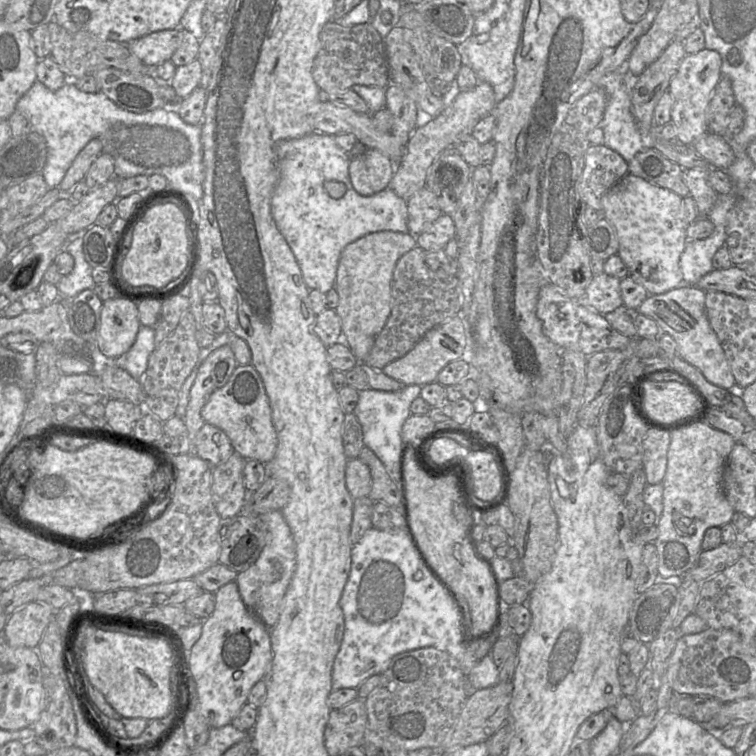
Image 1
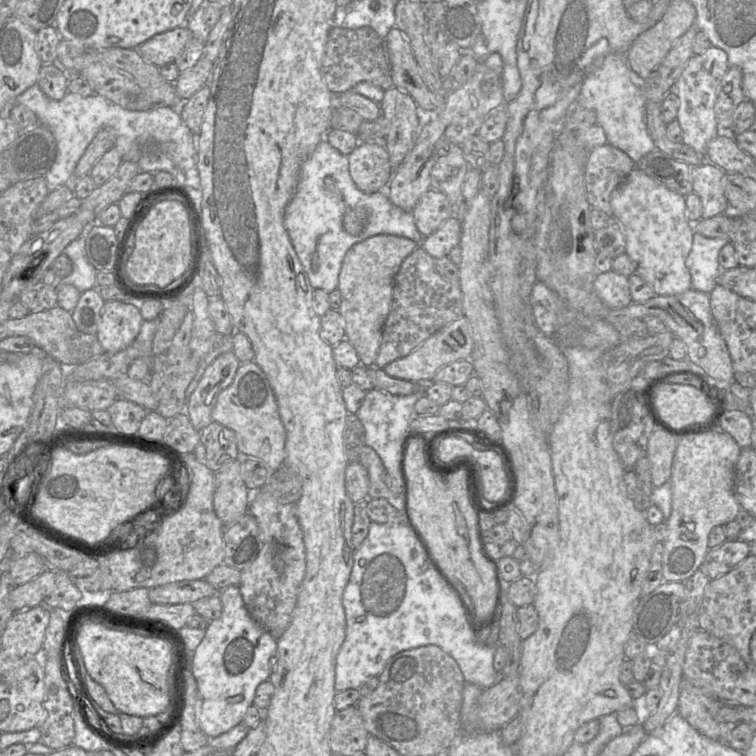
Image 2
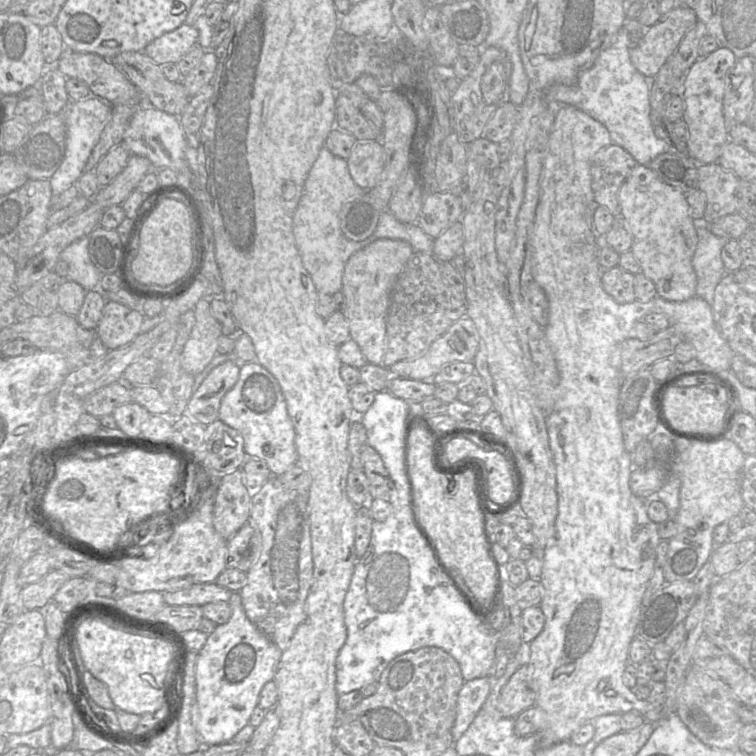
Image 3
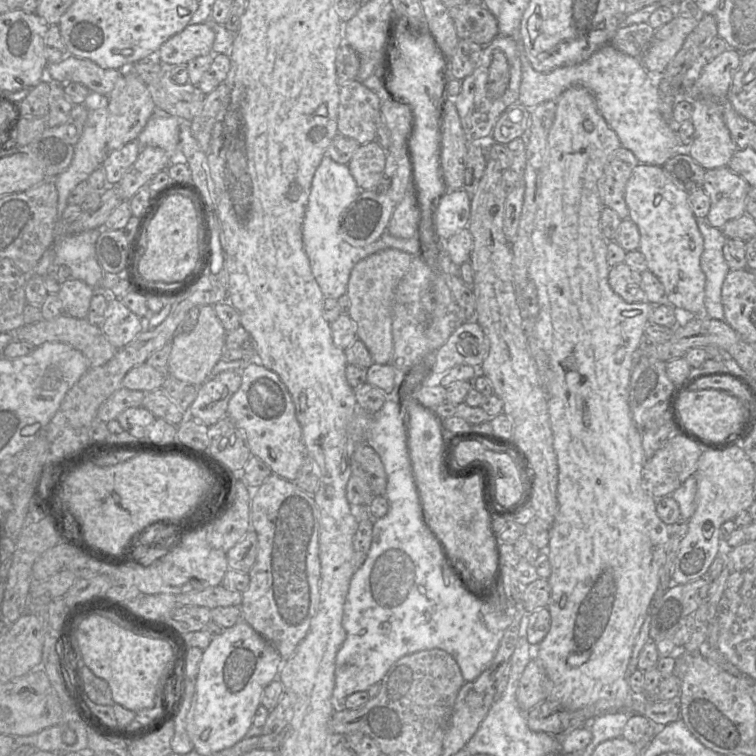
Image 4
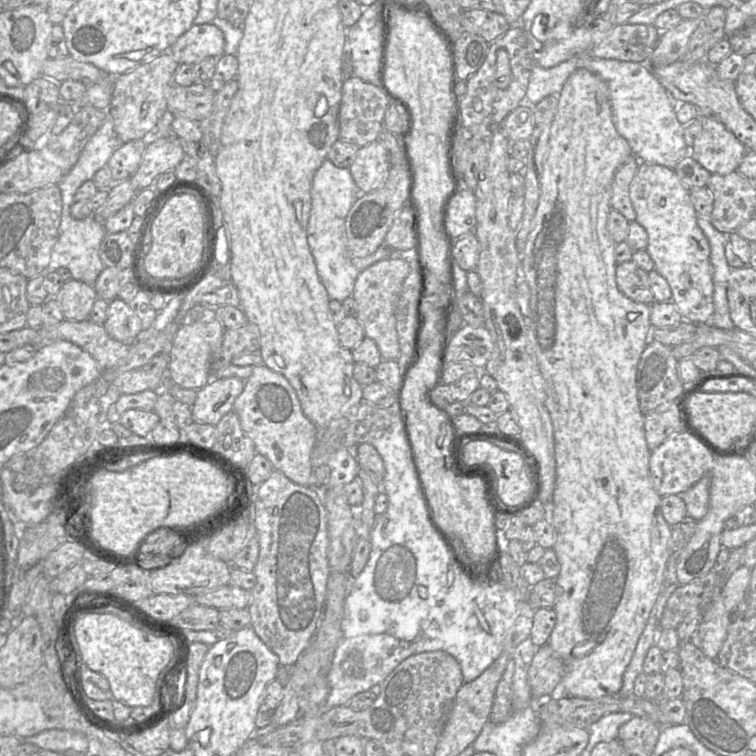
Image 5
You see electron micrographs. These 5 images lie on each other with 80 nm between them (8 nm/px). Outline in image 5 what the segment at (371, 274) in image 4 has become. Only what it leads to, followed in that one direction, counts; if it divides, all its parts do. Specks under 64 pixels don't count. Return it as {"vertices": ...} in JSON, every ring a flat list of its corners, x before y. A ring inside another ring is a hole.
{"vertices":[[411,256,382,259,363,270,355,281,352,298,357,305,356,318,365,337,376,343,383,361,396,360,400,354,395,309,403,282,411,271,411,263]]}

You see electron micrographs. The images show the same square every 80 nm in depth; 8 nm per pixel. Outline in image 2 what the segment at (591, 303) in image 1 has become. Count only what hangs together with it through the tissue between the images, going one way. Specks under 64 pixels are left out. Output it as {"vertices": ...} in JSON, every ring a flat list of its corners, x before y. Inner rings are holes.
{"vertices":[[613,270,597,273,593,289,608,308,619,309,632,303,628,277]]}

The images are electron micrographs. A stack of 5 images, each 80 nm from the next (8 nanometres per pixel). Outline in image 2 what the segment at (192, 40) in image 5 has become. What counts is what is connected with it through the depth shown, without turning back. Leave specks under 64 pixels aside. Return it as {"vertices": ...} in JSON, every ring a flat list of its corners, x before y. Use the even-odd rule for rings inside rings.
{"vertices":[[183,25,156,34,133,49,137,49,146,61,162,67,167,63,173,63,192,37,192,32]]}

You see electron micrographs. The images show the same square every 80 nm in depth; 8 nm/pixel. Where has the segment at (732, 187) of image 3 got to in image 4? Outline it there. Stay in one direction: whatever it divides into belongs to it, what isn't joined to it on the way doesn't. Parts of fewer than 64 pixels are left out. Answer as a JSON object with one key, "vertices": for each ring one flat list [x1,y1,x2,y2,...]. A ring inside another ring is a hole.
{"vertices":[[727,167,705,171,702,189,710,198,707,222,720,229,727,221,746,214,746,196,750,186]]}

